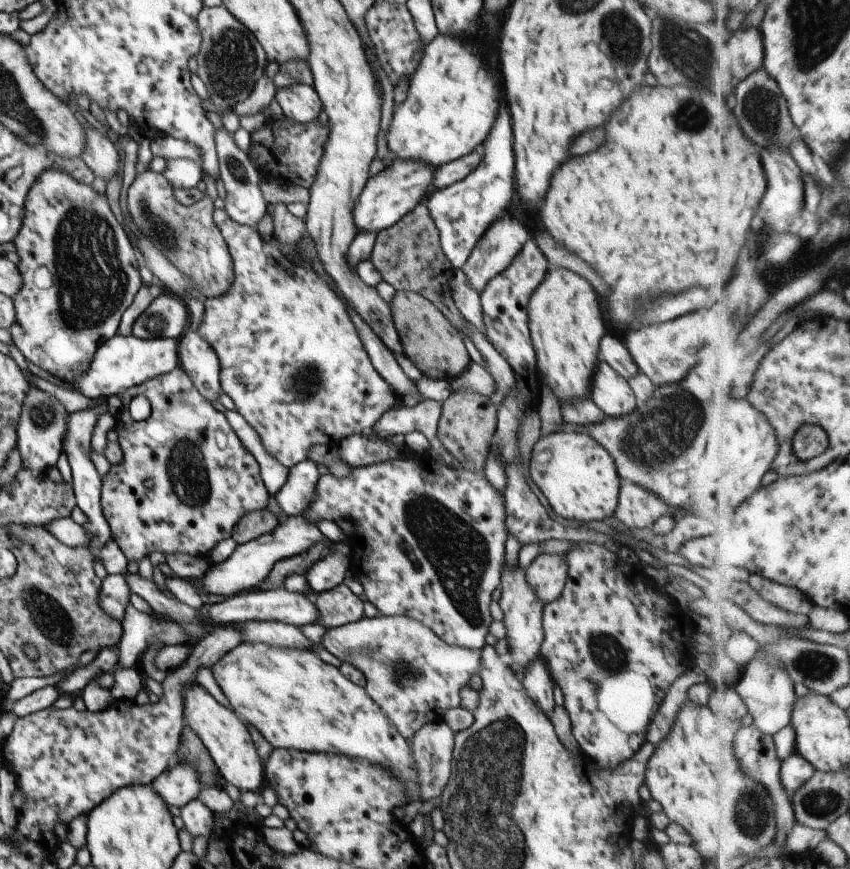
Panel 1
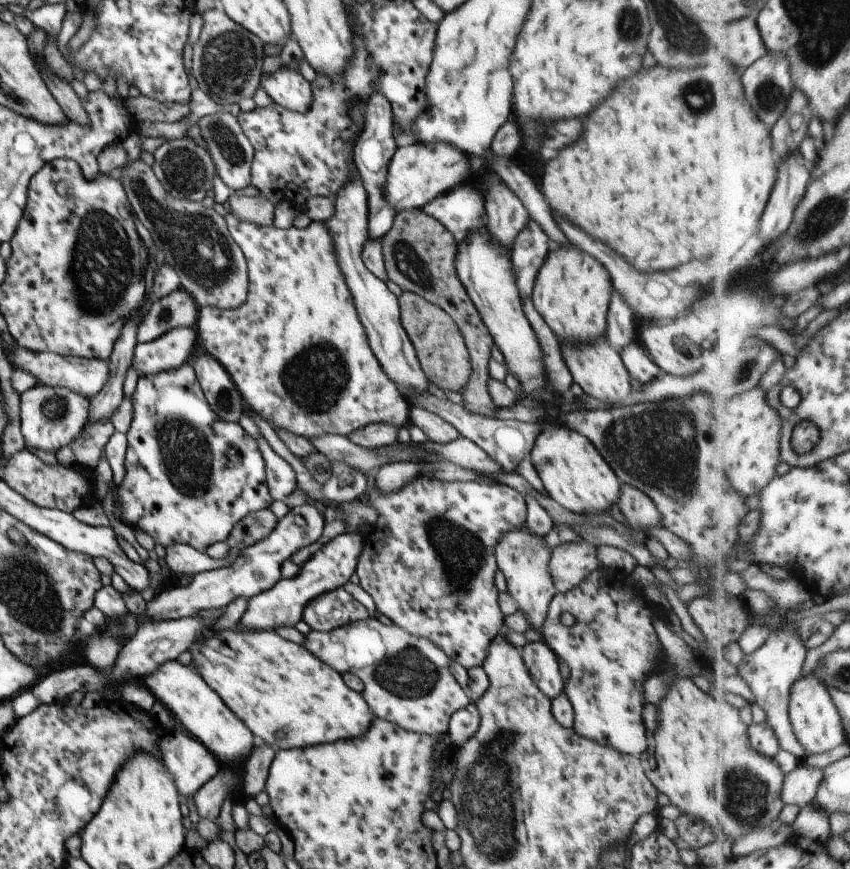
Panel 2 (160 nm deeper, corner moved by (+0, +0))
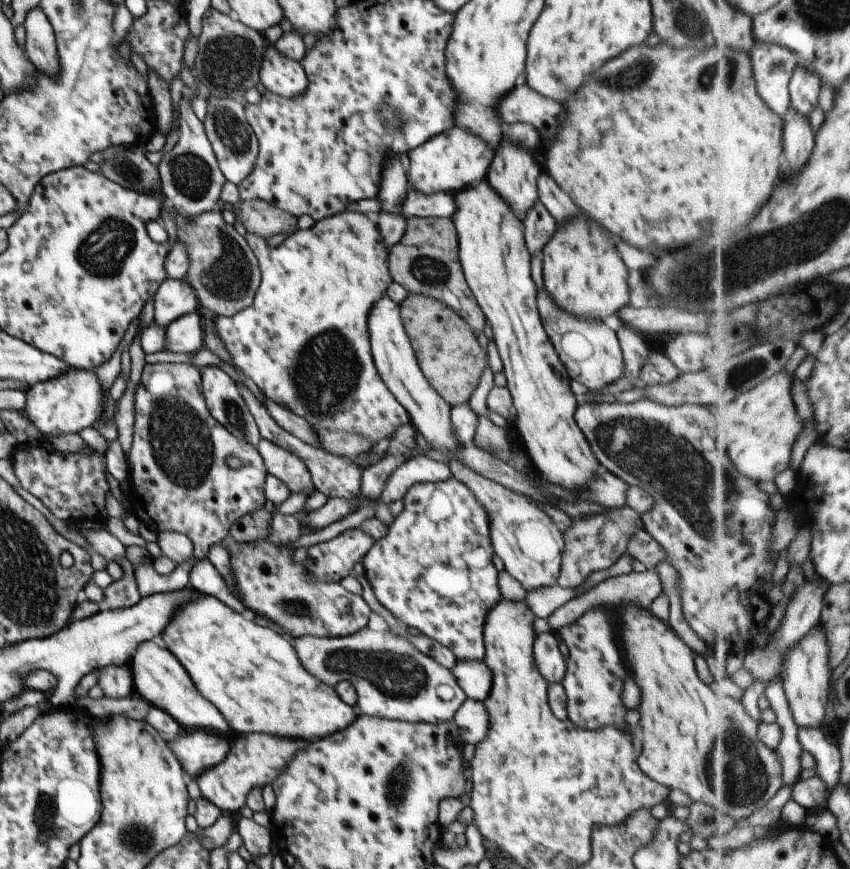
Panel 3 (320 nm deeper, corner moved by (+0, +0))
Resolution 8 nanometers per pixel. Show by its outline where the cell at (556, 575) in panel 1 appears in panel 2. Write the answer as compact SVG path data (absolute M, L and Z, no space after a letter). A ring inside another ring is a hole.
M584 539L557 544L551 549L548 571L557 593L564 593L579 584L590 572L600 568L596 546Z

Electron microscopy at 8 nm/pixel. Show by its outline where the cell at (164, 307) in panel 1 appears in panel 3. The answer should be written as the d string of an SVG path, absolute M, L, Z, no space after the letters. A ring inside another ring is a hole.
M165 277L157 287L154 298L153 323L165 328L176 318L199 310L198 300L184 279Z

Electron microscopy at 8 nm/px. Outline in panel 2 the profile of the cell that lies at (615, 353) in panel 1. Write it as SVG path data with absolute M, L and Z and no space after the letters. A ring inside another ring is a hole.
M637 342L627 345L619 351L621 362L627 369L630 378L637 380L642 385L655 379L655 374L659 372L658 366L643 348L639 348Z

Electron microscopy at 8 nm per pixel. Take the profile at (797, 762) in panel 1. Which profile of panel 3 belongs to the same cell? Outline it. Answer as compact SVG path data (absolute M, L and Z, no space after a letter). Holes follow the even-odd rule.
M818 774L805 775L792 788L791 798L808 811L825 808L830 799L829 785Z

